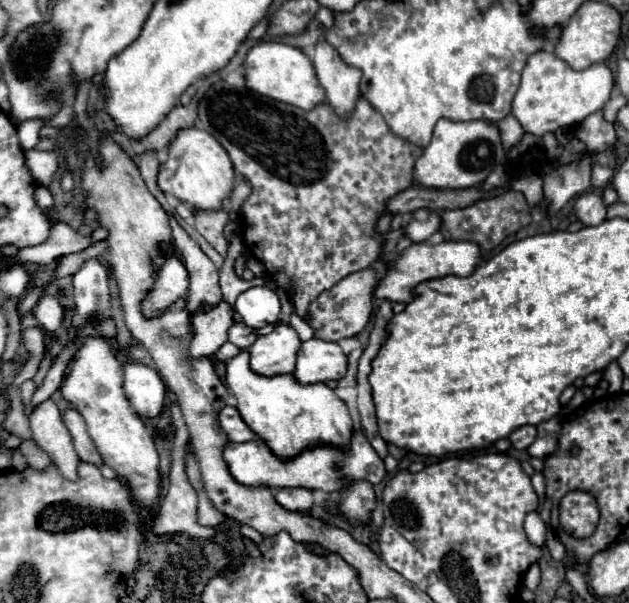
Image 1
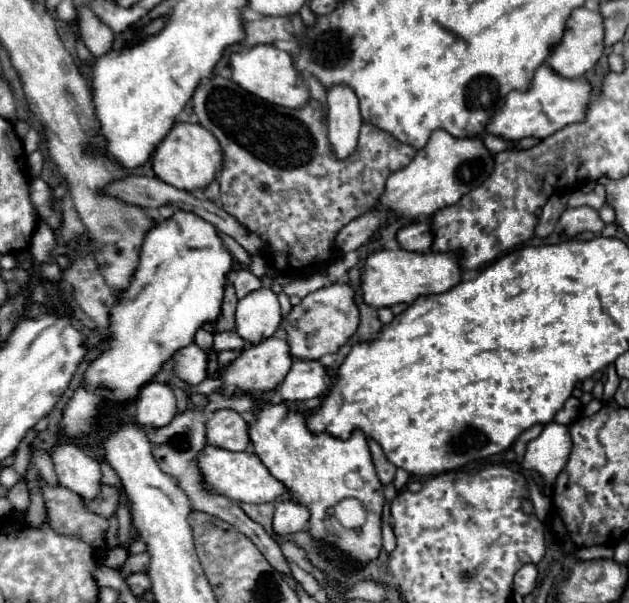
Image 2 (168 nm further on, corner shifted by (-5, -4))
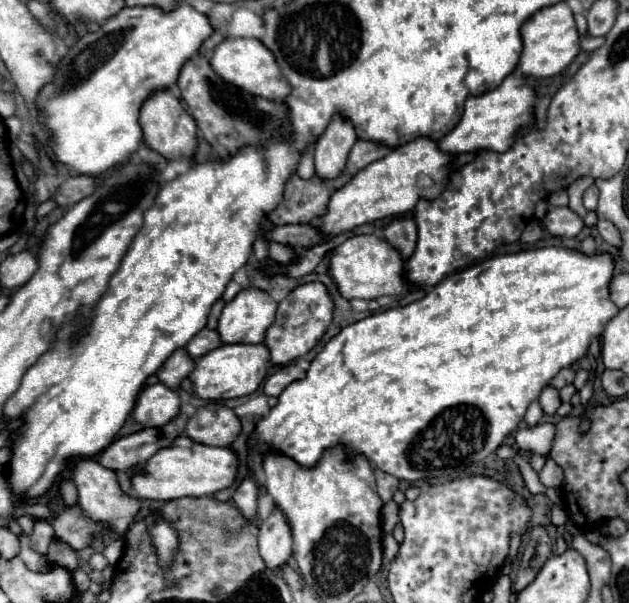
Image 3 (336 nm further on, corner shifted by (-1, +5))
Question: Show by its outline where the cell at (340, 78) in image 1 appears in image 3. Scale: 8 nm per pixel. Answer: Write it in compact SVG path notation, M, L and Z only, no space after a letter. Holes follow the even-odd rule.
M339 113L333 115L325 133L315 147L315 173L321 179L335 179L343 173L347 155L355 145L357 135L353 125Z

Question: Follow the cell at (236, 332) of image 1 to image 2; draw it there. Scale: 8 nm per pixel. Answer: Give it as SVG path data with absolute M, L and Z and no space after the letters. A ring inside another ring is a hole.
M235 330L231 332L219 332L215 334L215 350L241 350L245 346L243 338L239 338L239 334L235 334Z

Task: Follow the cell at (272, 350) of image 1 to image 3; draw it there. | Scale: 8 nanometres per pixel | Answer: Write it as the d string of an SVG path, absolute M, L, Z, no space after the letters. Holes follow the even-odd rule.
M221 345L211 353L203 355L195 361L195 369L189 373L189 381L193 383L193 393L201 399L219 401L219 399L235 399L251 395L259 383L267 377L269 357L265 345Z

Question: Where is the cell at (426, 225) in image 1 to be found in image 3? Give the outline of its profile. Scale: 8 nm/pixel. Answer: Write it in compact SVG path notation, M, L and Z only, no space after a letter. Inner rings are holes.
M395 219L385 227L383 237L403 257L403 261L407 261L413 255L415 245L417 245L415 221L411 221L411 219Z

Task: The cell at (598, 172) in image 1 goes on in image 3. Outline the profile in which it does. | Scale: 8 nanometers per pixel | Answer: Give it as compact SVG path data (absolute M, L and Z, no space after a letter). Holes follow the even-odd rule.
M591 185L585 193L583 193L583 205L587 211L593 211L597 207L597 199L599 199L599 191L595 185Z

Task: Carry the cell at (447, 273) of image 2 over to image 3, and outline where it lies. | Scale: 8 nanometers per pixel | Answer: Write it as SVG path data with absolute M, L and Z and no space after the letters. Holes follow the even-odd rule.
M353 235L337 245L329 257L329 273L337 291L345 299L359 297L369 301L381 295L399 295L411 289L403 277L403 259L391 245L387 245L385 239L379 239L377 235Z

